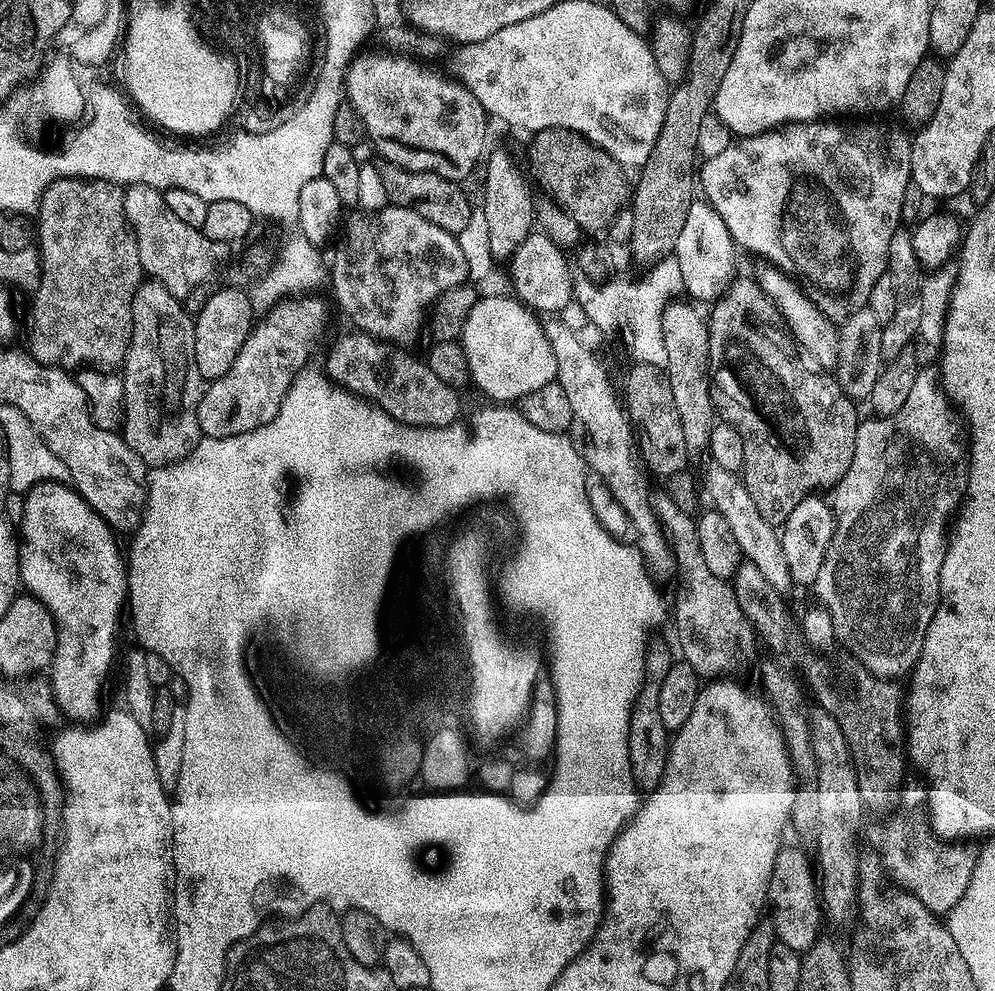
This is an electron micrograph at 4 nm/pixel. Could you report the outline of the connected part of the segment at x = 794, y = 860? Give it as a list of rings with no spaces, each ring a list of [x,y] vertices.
[[[781,847],[774,862],[774,870],[768,887],[770,901],[770,919],[776,928],[776,939],[790,946],[790,950],[801,954],[808,952],[821,939],[822,926],[821,903],[818,895],[818,876],[813,861],[800,848]]]

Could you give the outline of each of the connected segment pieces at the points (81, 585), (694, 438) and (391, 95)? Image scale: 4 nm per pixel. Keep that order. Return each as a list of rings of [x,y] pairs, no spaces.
[[[38,484],[27,492],[26,499],[20,528],[18,524],[20,582],[29,593],[47,605],[56,623],[56,655],[50,665],[52,695],[56,697],[57,709],[65,717],[95,717],[101,711],[100,683],[112,664],[116,627],[120,624],[120,611],[125,611],[128,598],[126,560],[122,548],[116,545],[113,528],[74,488],[66,484]]]
[[[673,299],[666,305],[662,314],[662,334],[666,342],[666,362],[663,369],[668,374],[670,391],[674,393],[674,406],[678,410],[678,419],[682,422],[682,434],[686,437],[686,450],[689,454],[696,454],[707,449],[714,423],[708,381],[710,338],[705,313],[700,313],[695,303],[684,300]]]
[[[393,50],[382,51],[357,55],[344,77],[347,103],[364,123],[367,139],[372,139],[389,164],[464,182],[485,155],[488,113],[467,86],[451,75],[443,76],[431,63]]]

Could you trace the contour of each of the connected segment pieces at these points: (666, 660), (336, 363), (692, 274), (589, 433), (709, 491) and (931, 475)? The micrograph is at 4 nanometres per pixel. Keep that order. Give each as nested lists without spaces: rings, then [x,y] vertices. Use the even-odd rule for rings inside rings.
[[[653,643],[648,649],[648,657],[644,660],[644,685],[640,687],[640,693],[630,714],[630,726],[628,727],[628,749],[630,750],[630,766],[632,777],[637,789],[641,793],[652,792],[662,782],[662,774],[666,774],[668,765],[668,746],[670,733],[666,726],[662,726],[662,714],[658,710],[658,690],[662,686],[662,678],[670,671],[674,663],[674,652],[662,644]]]
[[[352,330],[349,336],[344,336],[328,352],[328,372],[333,376],[341,389],[355,394],[362,401],[375,405],[390,418],[415,428],[446,428],[455,420],[461,419],[460,396],[453,385],[442,382],[434,370],[430,370],[427,359],[411,356],[407,347],[393,344],[387,340],[380,340],[377,336],[370,336],[366,332]]]
[[[700,198],[693,199],[686,213],[686,226],[678,234],[674,253],[680,271],[680,284],[689,292],[687,295],[696,302],[712,302],[723,296],[734,279],[732,271],[736,268],[736,255],[738,249],[730,238],[730,230],[726,230],[726,222],[718,218],[711,204]]]
[[[544,314],[539,317],[546,342],[554,350],[556,363],[555,383],[566,390],[566,395],[574,413],[574,422],[570,432],[573,437],[580,436],[578,447],[585,464],[593,473],[604,479],[610,495],[616,504],[632,519],[636,532],[640,535],[638,547],[647,561],[669,559],[668,544],[664,541],[664,532],[656,521],[650,501],[650,488],[644,485],[645,469],[634,447],[634,429],[622,407],[621,397],[612,389],[612,380],[600,360],[584,345],[584,340],[559,315]]]
[[[709,459],[704,468],[704,480],[702,476],[702,492],[711,507],[722,518],[726,518],[726,523],[730,526],[730,531],[734,533],[734,538],[738,538],[741,557],[747,563],[758,566],[758,571],[774,590],[785,593],[787,589],[793,587],[792,575],[786,566],[786,554],[782,554],[782,542],[777,525],[766,522],[762,518],[762,513],[758,506],[754,506],[754,498],[750,498],[750,490],[746,490],[743,479],[737,473],[730,470],[722,470],[718,462]]]
[[[936,366],[920,367],[918,374],[914,378],[914,387],[910,389],[910,395],[902,405],[902,410],[889,416],[876,416],[875,418],[861,419],[856,431],[856,441],[854,442],[854,462],[850,462],[850,470],[841,478],[830,496],[832,514],[836,517],[836,529],[832,535],[832,541],[826,552],[826,558],[822,562],[822,567],[818,569],[818,578],[814,585],[816,591],[815,599],[830,614],[832,625],[834,626],[834,637],[837,641],[844,643],[846,651],[852,655],[851,659],[857,664],[866,666],[876,676],[885,678],[907,677],[912,669],[916,667],[918,658],[922,654],[922,642],[926,638],[926,630],[932,621],[937,605],[934,598],[940,595],[939,583],[932,582],[928,585],[924,581],[924,568],[920,565],[920,560],[941,559],[946,547],[945,541],[940,541],[940,535],[944,532],[944,527],[948,524],[948,516],[955,517],[958,509],[963,505],[968,495],[968,466],[970,463],[970,448],[966,443],[966,424],[961,413],[954,407],[949,399],[948,393],[942,383],[941,369]]]

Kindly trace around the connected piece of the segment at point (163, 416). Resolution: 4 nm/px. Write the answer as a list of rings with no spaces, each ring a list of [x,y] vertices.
[[[145,279],[138,286],[132,303],[132,333],[130,346],[122,365],[124,382],[124,418],[122,435],[126,446],[142,458],[145,466],[161,468],[163,464],[173,464],[189,455],[195,448],[202,433],[198,426],[198,402],[206,384],[198,374],[194,362],[194,326],[193,313],[184,309],[181,297],[170,294],[160,280]]]

